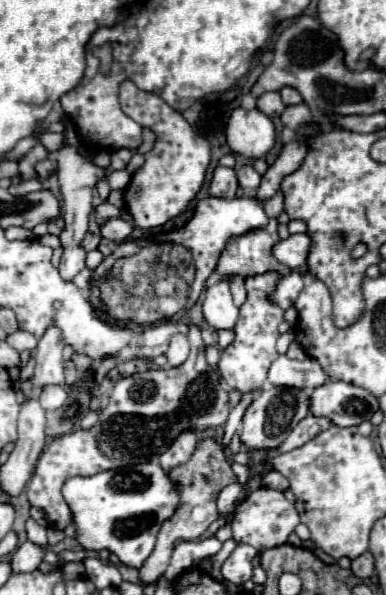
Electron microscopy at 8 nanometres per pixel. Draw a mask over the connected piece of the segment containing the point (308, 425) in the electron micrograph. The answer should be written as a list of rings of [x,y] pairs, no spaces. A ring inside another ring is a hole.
[[[306,416],[304,420],[298,422],[298,426],[290,432],[290,436],[282,442],[282,446],[278,448],[280,454],[290,452],[294,448],[300,448],[302,444],[306,444],[308,440],[312,440],[316,434],[328,430],[332,426],[332,422],[328,418],[316,418],[316,416]]]

